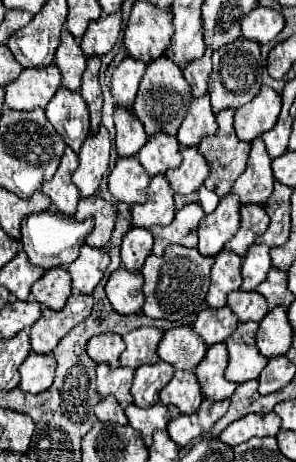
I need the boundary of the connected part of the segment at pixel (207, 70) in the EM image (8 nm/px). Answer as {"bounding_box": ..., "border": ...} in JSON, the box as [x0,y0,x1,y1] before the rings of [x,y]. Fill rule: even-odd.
{"bounding_box":[183,48,211,96],"border":[[[207,48],[205,56],[199,60],[191,60],[185,68],[183,68],[183,76],[191,86],[193,96],[203,96],[203,92],[207,92],[207,78],[211,74],[211,52]]]}

